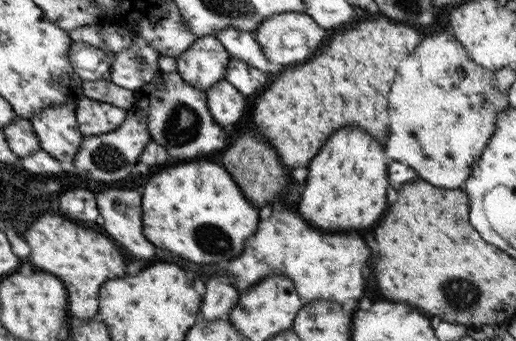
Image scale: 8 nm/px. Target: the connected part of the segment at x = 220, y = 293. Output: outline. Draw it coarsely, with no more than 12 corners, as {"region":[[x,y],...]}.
{"region":[[219,277],[205,281],[199,311],[206,320],[226,319],[239,291]]}

